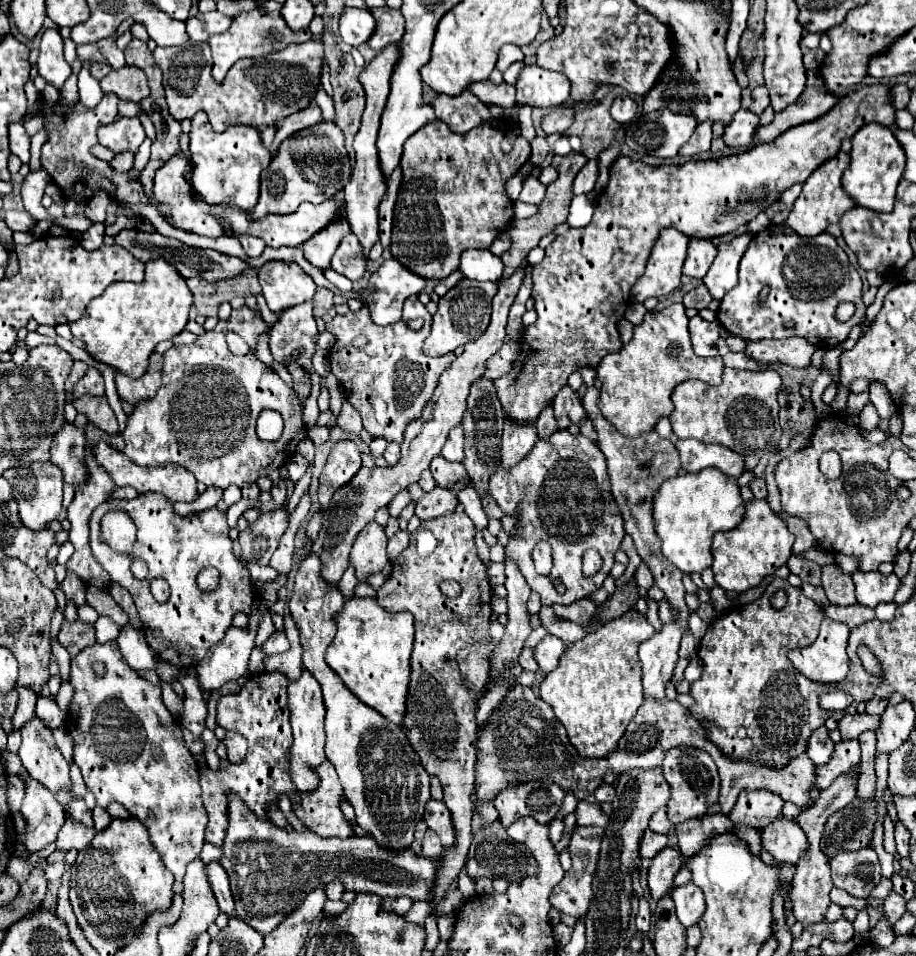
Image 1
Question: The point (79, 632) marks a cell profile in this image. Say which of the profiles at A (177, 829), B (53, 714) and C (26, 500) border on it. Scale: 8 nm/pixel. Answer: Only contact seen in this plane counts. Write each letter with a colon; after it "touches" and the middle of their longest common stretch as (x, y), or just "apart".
A: touches (83, 648)
B: apart
C: apart

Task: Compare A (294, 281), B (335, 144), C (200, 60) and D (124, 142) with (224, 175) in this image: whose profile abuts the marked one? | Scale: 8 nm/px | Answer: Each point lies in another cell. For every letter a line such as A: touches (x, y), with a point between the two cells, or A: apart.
A: apart
B: touches (259, 183)
C: touches (224, 129)
D: apart

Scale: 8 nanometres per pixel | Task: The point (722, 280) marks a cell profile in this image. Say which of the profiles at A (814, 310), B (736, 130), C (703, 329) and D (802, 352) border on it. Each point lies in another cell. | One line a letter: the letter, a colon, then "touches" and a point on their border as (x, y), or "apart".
A: touches (738, 268)
B: apart
C: apart
D: apart

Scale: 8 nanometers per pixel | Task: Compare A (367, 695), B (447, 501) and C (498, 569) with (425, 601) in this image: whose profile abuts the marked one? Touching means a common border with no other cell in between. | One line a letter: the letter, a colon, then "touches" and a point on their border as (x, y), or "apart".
A: touches (411, 650)
B: touches (439, 516)
C: touches (487, 576)

